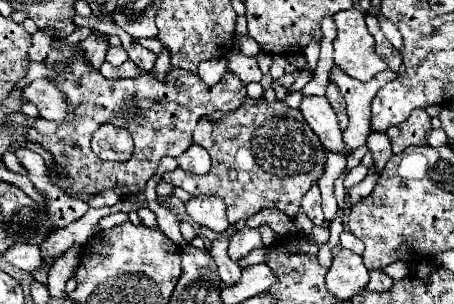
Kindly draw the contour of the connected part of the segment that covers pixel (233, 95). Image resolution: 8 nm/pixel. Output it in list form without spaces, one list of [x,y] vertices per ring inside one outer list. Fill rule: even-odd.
[[[60,38],[54,40],[52,50],[48,52],[46,64],[54,64],[58,60],[68,60],[70,56],[76,56],[70,70],[66,74],[54,76],[52,82],[58,86],[58,90],[64,90],[70,102],[68,118],[58,126],[54,122],[46,122],[42,118],[34,120],[30,128],[26,128],[26,138],[32,142],[42,144],[56,160],[56,164],[62,164],[70,178],[72,188],[66,188],[58,178],[52,176],[52,180],[64,190],[64,192],[82,192],[82,194],[98,194],[102,190],[114,190],[118,196],[128,196],[130,192],[140,192],[146,182],[154,176],[156,166],[162,156],[174,156],[178,158],[184,154],[192,144],[192,132],[196,128],[196,122],[216,110],[232,112],[236,110],[242,100],[246,98],[246,88],[240,82],[240,78],[232,72],[226,72],[222,82],[216,86],[206,86],[198,74],[184,72],[180,68],[172,68],[172,74],[166,82],[156,80],[148,72],[144,72],[138,78],[130,80],[106,80],[98,70],[92,70],[88,62],[76,54],[76,46],[66,48]],[[102,124],[114,124],[118,128],[126,128],[134,138],[134,154],[126,162],[102,162],[90,148],[92,134]]]

